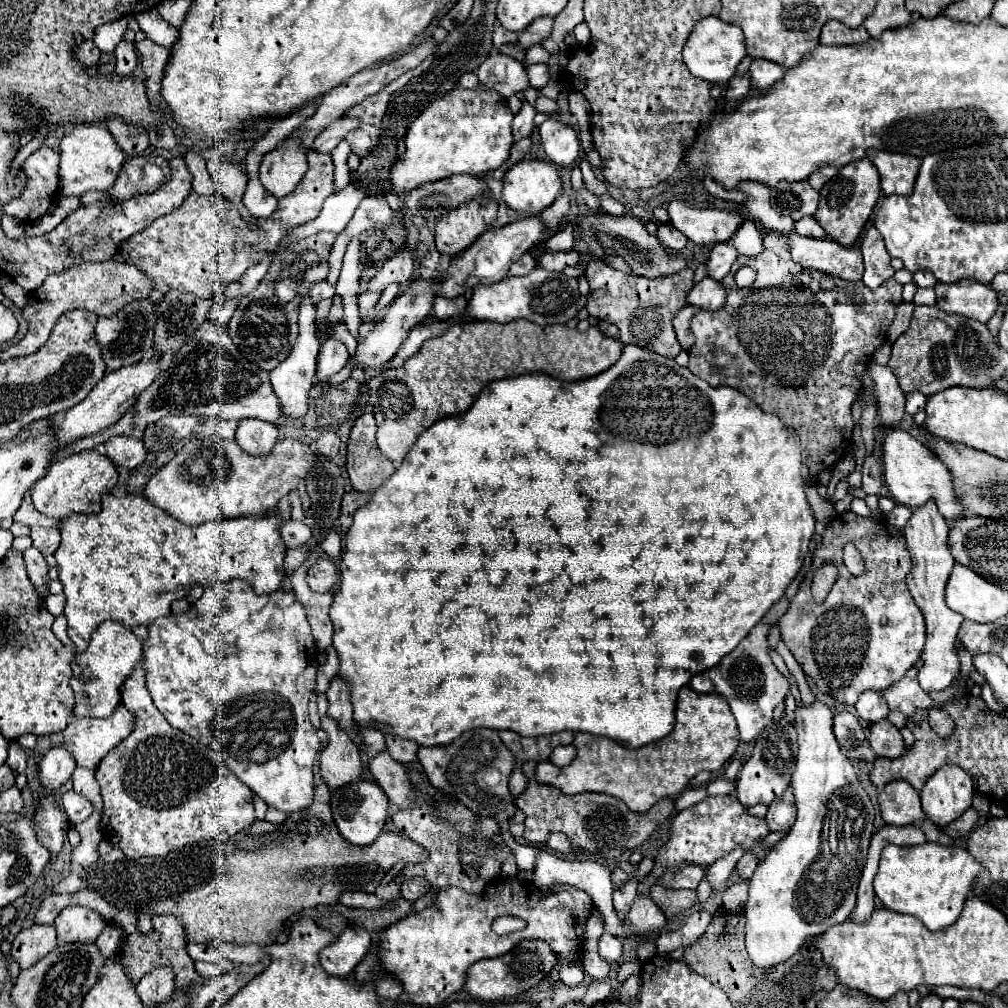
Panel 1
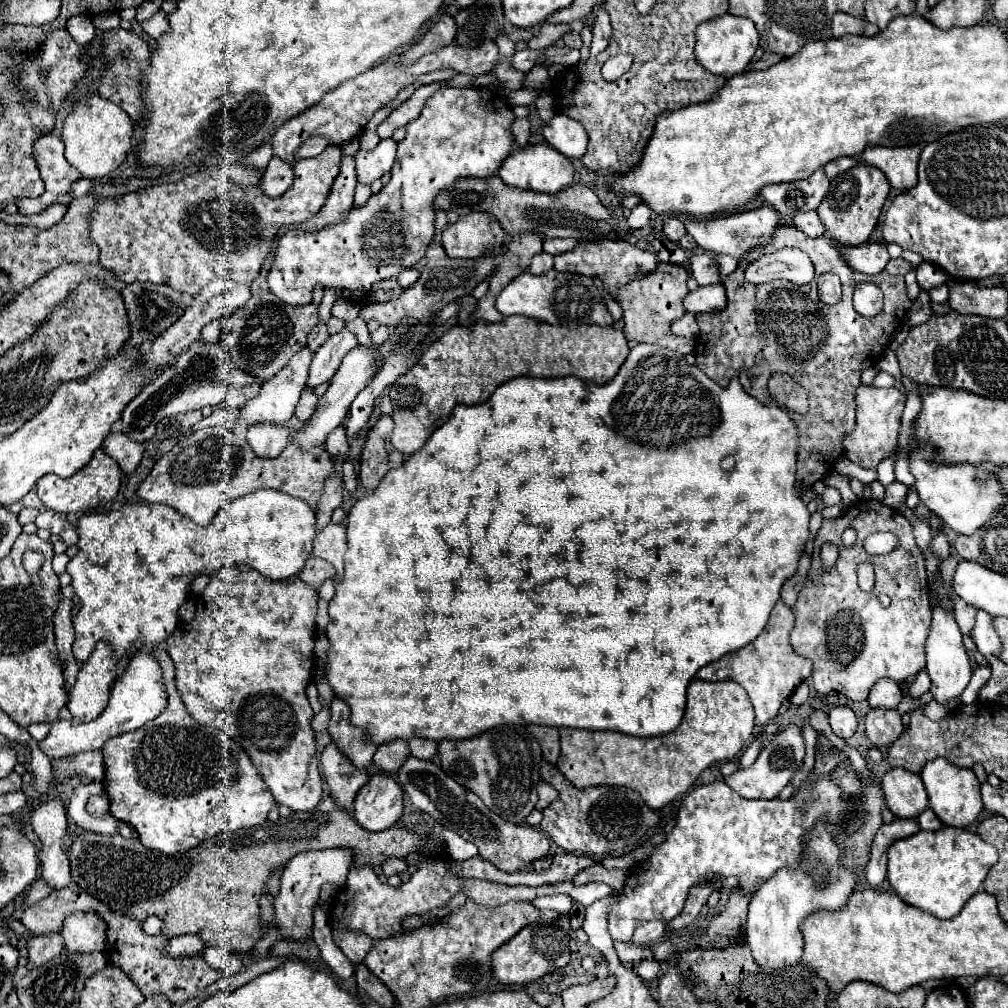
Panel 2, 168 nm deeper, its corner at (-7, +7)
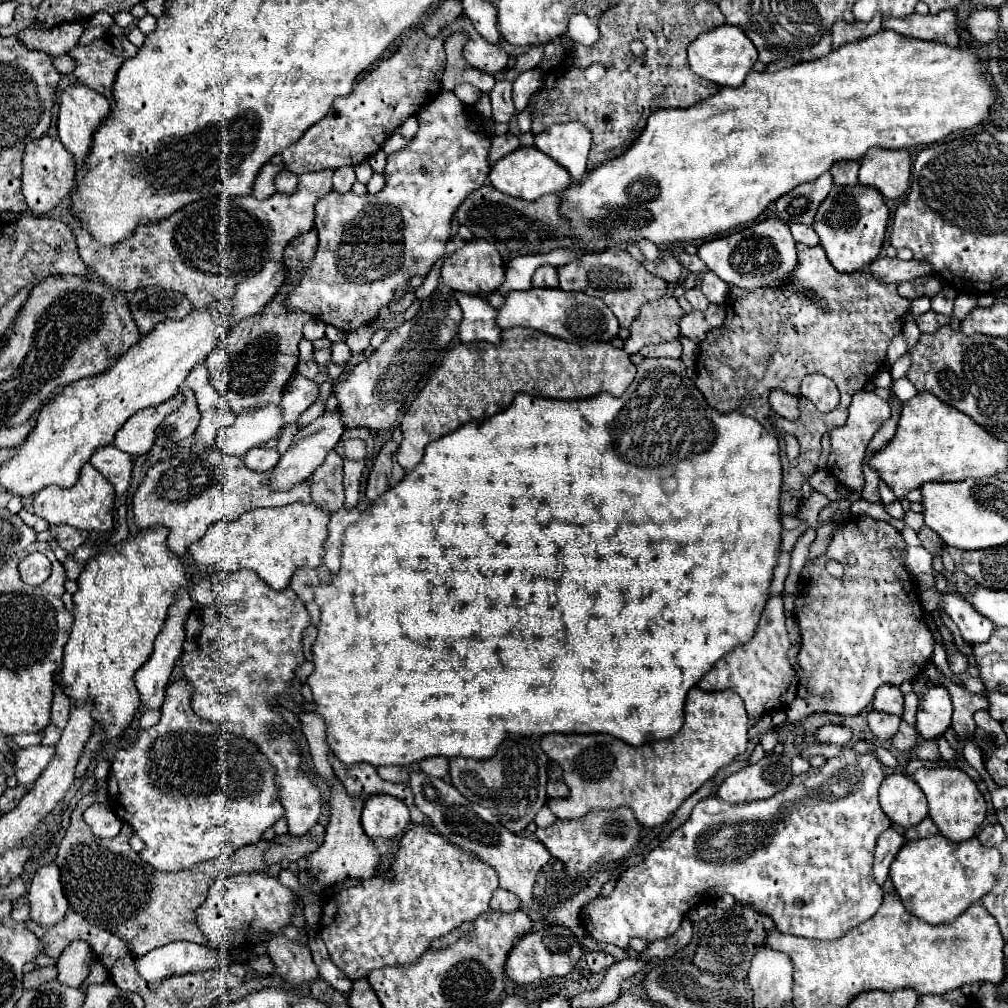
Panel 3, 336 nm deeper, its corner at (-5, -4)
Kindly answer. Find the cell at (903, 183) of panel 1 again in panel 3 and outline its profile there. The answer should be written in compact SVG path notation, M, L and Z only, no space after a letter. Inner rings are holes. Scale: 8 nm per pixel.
M871 149L861 159L859 183L881 191L885 199L897 199L907 193L911 183L911 157L905 149Z

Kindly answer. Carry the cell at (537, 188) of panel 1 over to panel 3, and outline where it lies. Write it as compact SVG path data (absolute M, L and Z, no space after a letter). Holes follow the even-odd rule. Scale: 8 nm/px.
M519 147L511 155L493 163L491 173L489 173L489 181L495 189L499 189L505 195L535 201L547 193L563 193L569 187L571 177L565 171L565 167L561 167L549 155L541 153L537 147Z

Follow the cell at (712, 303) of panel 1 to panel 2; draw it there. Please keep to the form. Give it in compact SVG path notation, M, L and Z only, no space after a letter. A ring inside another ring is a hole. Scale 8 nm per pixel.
M713 284L705 288L697 288L685 296L685 310L689 314L703 314L703 312L717 312L727 306L725 288L723 284Z

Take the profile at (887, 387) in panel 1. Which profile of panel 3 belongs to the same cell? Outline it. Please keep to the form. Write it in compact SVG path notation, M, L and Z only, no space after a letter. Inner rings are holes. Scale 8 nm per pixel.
M857 391L849 405L849 419L843 427L829 431L831 435L831 453L827 461L827 471L849 491L861 491L865 485L863 477L863 453L873 439L873 435L881 429L881 425L891 417L891 407L885 399L875 395L873 391Z

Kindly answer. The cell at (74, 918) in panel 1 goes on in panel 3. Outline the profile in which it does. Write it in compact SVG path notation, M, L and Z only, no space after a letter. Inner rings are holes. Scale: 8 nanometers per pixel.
M75 939L69 943L61 957L57 959L57 979L69 987L81 987L89 975L89 965L95 961L95 955L83 939Z

